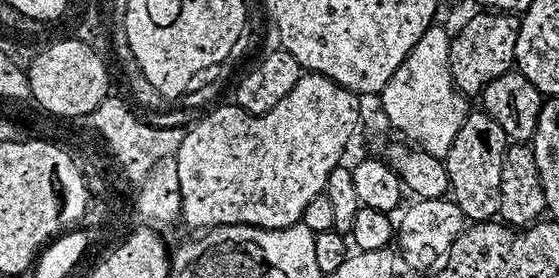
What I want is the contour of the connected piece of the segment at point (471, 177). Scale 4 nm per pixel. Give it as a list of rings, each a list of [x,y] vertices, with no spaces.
[[[483,111],[470,112],[465,118],[455,143],[443,158],[449,176],[449,193],[465,216],[466,222],[494,220],[501,211],[501,184],[503,183],[503,159],[511,142],[503,127]]]

